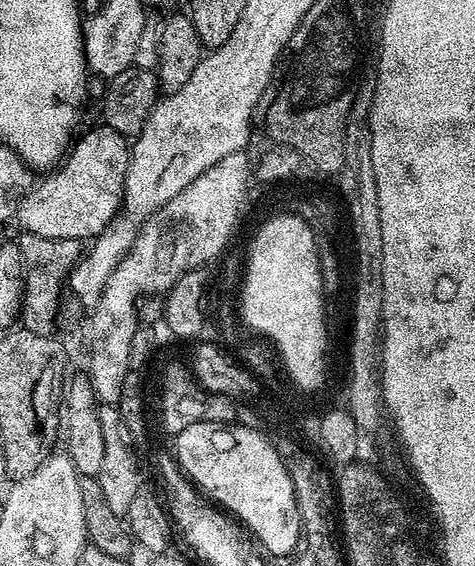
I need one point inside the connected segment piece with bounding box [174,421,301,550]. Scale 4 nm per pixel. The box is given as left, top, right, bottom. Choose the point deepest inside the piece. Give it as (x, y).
(242, 466)

